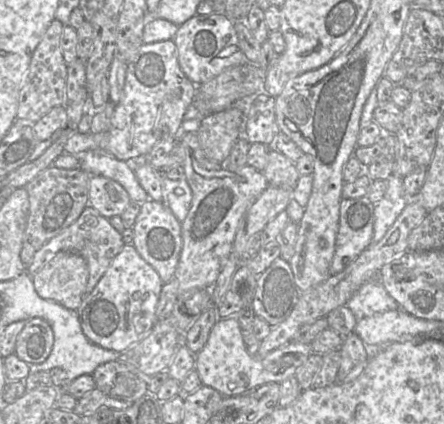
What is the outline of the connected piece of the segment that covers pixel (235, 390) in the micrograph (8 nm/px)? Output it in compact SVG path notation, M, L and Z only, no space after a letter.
M236 317L219 318L212 327L205 346L196 354L195 370L204 386L224 396L238 396L258 386L281 383L295 376L297 368L313 353L310 344L290 342L265 357L250 355L245 347L242 329Z

